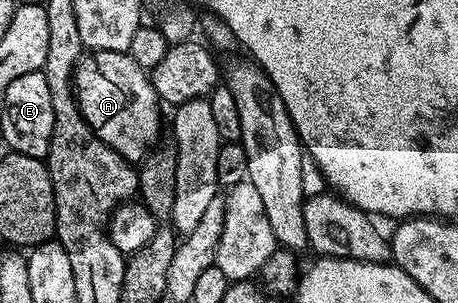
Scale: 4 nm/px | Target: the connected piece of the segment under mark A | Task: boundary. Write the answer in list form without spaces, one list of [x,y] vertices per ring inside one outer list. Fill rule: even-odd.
[[[88,51],[75,65],[73,87],[83,121],[93,129],[97,138],[101,138],[101,142],[105,142],[105,146],[121,154],[121,158],[125,158],[128,164],[135,166],[146,160],[152,149],[160,143],[158,142],[160,98],[151,85],[150,75],[128,53]]]

